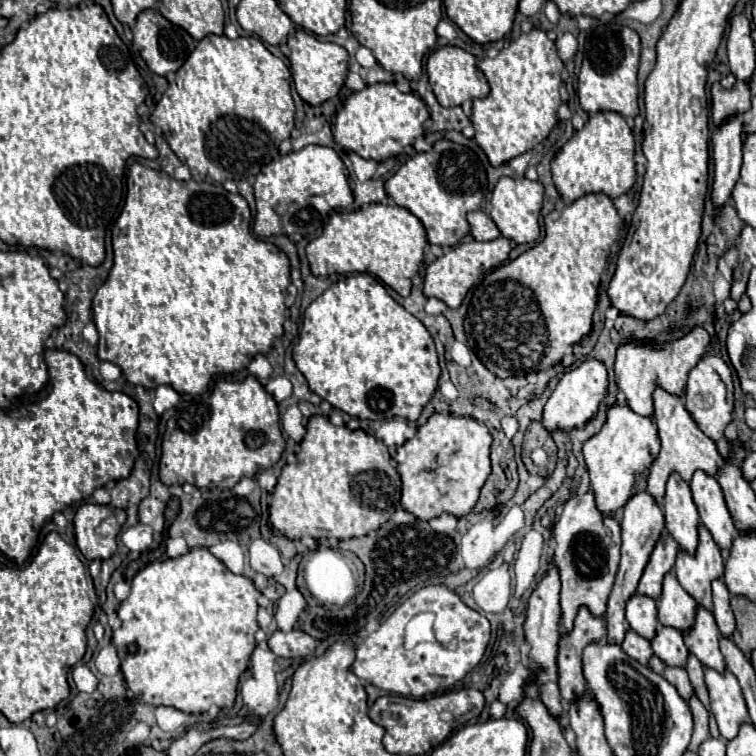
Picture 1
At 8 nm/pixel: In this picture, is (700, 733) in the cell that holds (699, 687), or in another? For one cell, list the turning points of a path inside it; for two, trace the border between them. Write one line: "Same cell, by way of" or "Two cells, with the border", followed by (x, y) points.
Two cells, with the border (694, 693), (698, 696), (698, 699), (704, 704), (704, 707), (706, 707), (706, 709), (709, 712)

